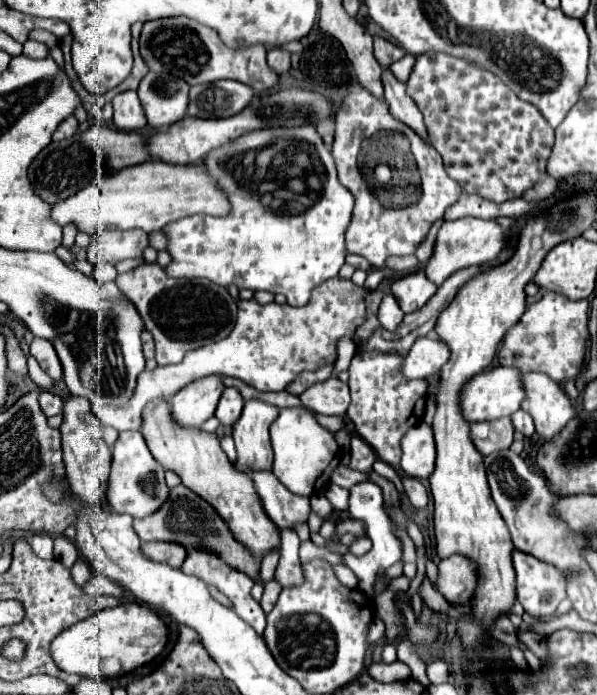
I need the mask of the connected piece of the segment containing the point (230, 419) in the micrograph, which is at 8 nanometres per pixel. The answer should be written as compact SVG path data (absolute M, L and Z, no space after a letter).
M227 387L223 391L223 395L221 395L221 399L219 399L215 417L221 421L221 425L231 427L239 419L241 411L243 411L243 397L241 397L241 393L237 389L233 389L233 387Z

